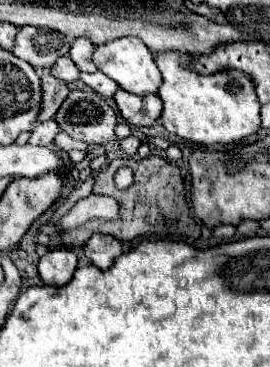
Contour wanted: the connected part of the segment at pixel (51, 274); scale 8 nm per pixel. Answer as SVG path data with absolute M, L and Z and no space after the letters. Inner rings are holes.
M52 249L44 257L40 257L38 273L46 285L64 287L72 279L78 265L78 257L68 249Z

